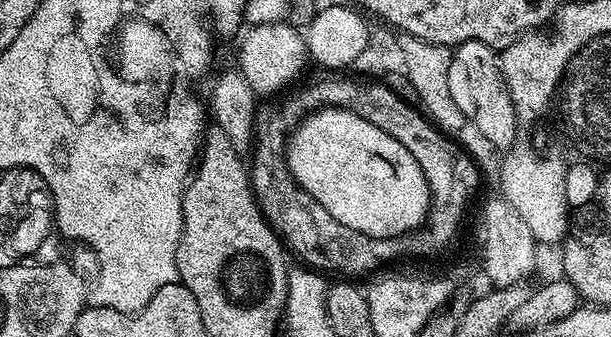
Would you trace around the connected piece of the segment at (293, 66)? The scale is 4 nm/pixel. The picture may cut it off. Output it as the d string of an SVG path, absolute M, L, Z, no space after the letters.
M251 25L240 40L236 68L257 97L270 98L291 87L308 62L305 37L288 25Z

